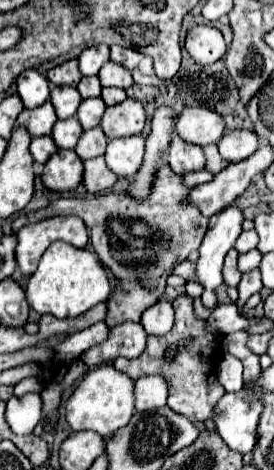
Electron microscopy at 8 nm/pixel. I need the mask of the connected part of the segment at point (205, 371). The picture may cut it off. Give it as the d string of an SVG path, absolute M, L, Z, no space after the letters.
M189 295L177 297L173 307L173 329L163 337L149 337L147 349L137 359L119 357L113 361L113 367L127 373L131 379L139 379L143 375L161 375L169 385L167 407L189 417L193 423L205 423L213 413L213 405L217 405L217 401L225 395L225 389L221 389L217 381L217 361L221 357L215 345L217 337L205 333L205 321L195 317L193 299Z

